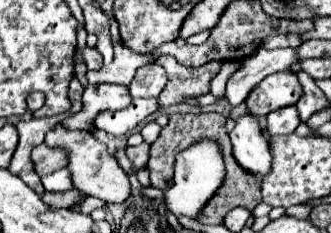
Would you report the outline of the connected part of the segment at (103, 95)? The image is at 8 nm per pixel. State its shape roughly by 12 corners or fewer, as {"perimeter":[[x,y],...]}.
{"perimeter":[[90,83],[66,129],[88,131],[98,113],[126,109],[128,87]]}

